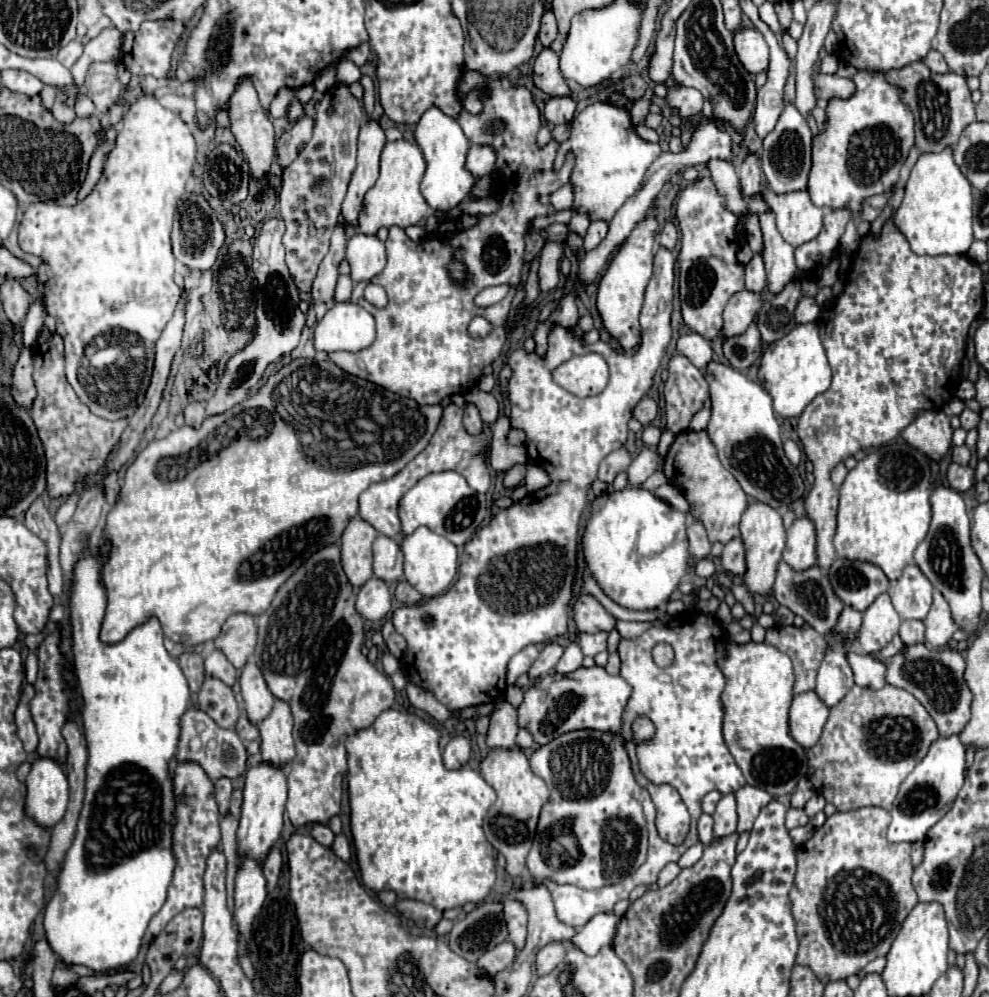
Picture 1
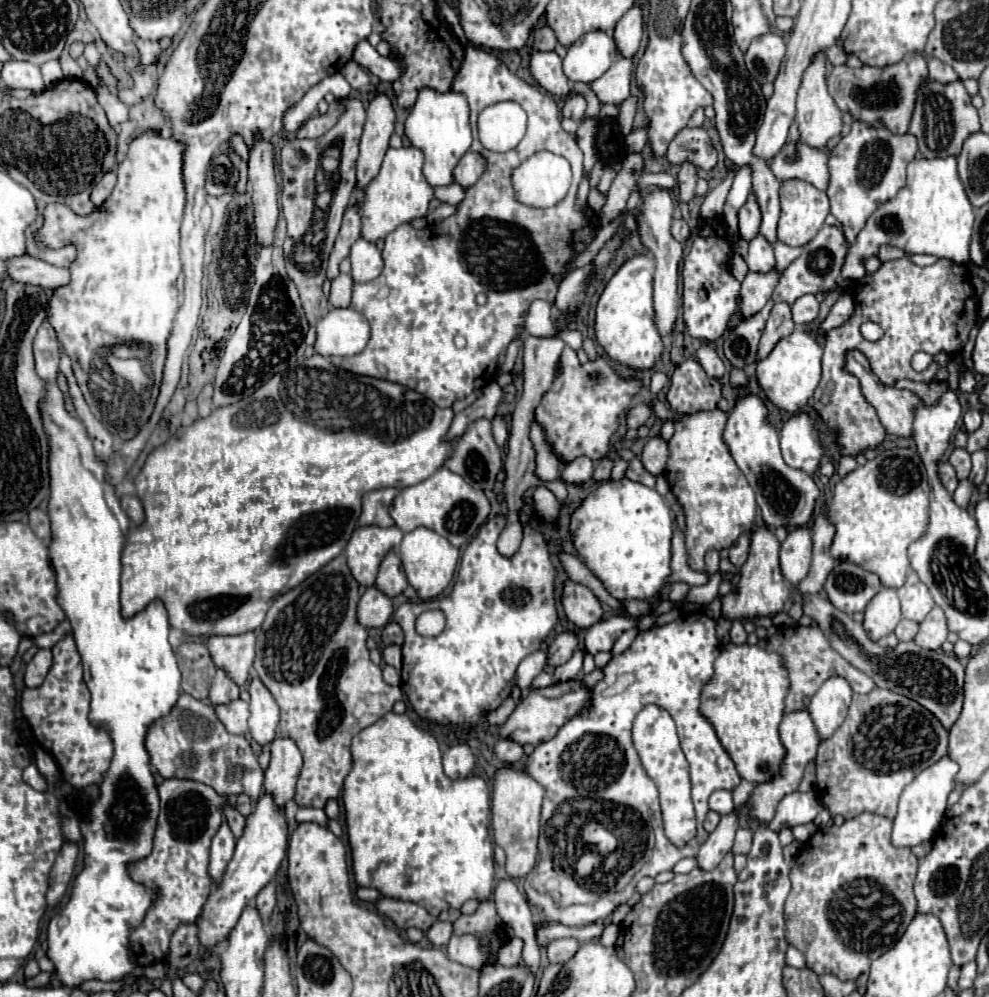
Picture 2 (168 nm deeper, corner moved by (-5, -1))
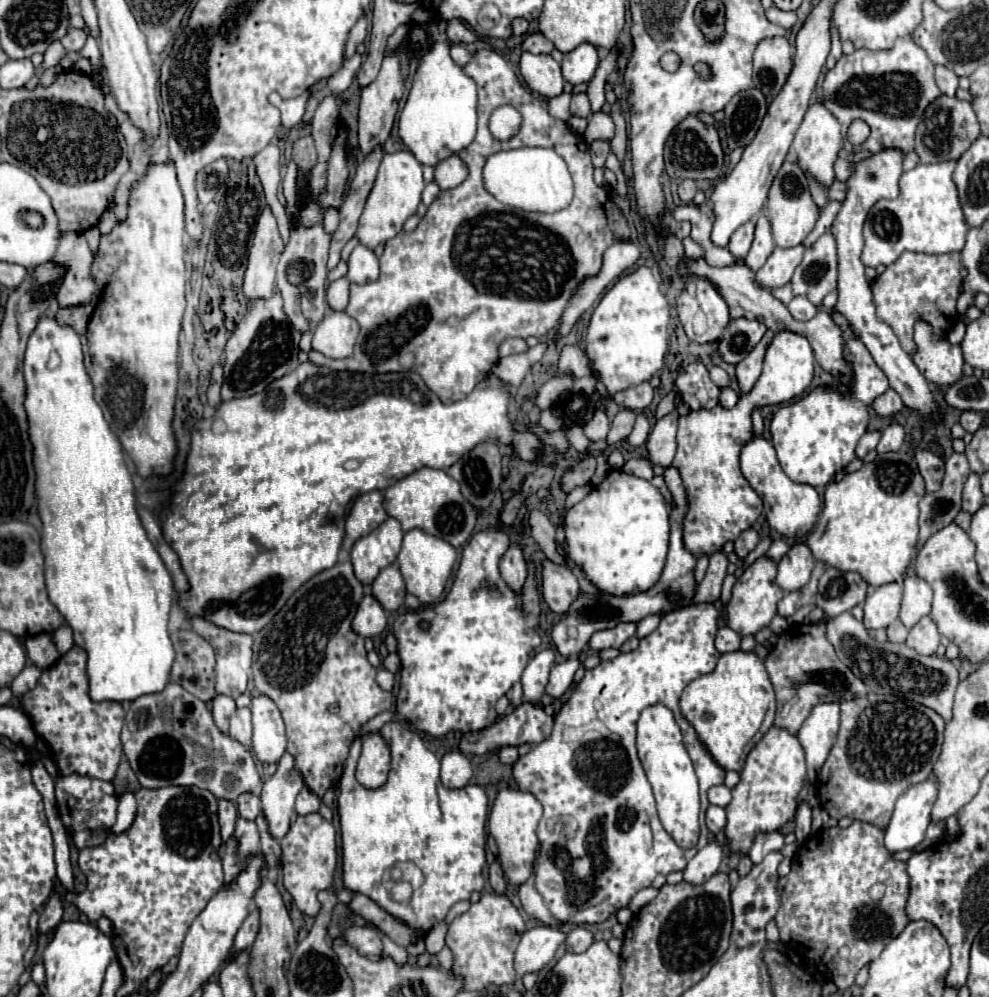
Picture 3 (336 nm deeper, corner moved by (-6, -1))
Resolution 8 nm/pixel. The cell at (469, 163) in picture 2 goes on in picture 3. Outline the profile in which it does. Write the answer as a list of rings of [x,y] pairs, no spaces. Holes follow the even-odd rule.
[[[451,155],[435,167],[435,181],[441,189],[455,189],[467,179],[467,165],[459,155]]]

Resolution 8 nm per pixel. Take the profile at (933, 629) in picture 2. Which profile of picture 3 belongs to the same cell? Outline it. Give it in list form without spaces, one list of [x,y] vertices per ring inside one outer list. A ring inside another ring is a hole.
[[[923,617],[911,631],[905,641],[911,649],[915,649],[921,655],[933,655],[941,643],[939,629],[931,617]]]

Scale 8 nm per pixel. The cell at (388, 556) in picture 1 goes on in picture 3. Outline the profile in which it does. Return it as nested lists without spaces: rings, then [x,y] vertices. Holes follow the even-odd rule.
[[[397,565],[385,567],[373,581],[373,597],[383,605],[385,611],[395,611],[405,601],[405,581]]]

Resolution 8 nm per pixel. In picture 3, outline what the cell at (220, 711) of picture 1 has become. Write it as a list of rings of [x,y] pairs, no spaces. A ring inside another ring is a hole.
[[[247,707],[237,709],[237,713],[231,717],[229,735],[245,747],[251,747],[251,711]]]

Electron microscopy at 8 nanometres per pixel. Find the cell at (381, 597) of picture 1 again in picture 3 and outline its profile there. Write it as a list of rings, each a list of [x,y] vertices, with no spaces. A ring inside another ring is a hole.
[[[365,595],[353,619],[353,631],[361,637],[381,635],[387,627],[387,613],[373,595]]]

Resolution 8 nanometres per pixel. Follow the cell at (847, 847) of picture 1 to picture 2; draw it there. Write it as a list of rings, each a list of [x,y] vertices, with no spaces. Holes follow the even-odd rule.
[[[862,813],[830,831],[816,831],[810,841],[800,847],[790,869],[792,891],[784,909],[786,939],[806,955],[806,963],[814,973],[828,971],[842,981],[854,981],[860,973],[868,973],[870,963],[886,953],[914,919],[916,897],[912,885],[918,859],[910,849],[894,847],[890,843],[890,831],[890,819]]]

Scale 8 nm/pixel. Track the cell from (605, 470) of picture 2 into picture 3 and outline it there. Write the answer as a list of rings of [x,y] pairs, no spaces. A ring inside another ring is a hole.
[[[583,457],[573,469],[569,469],[563,479],[561,485],[563,489],[569,493],[575,485],[587,485],[591,481],[591,477],[595,475],[595,457]]]

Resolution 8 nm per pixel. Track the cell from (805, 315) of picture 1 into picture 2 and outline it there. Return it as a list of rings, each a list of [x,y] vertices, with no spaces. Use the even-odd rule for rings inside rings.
[[[802,295],[800,299],[796,299],[792,303],[792,321],[796,325],[806,325],[810,321],[814,321],[814,317],[818,315],[818,309],[820,309],[820,303],[814,295]]]

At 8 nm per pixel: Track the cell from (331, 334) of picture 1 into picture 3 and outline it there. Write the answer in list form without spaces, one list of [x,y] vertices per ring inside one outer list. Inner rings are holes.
[[[333,311],[327,315],[313,333],[313,351],[319,351],[333,359],[343,359],[353,353],[359,335],[359,323],[347,317],[345,311]]]

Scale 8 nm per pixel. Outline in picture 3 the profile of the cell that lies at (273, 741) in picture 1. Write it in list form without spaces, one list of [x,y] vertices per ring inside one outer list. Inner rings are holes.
[[[283,753],[277,763],[277,771],[263,783],[261,805],[273,837],[281,839],[289,831],[289,821],[295,811],[295,797],[305,787],[303,777],[295,765],[291,753]]]

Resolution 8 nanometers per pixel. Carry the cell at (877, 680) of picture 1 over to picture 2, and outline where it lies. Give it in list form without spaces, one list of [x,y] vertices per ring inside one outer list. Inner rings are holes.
[[[812,623],[810,627],[800,627],[800,625],[780,627],[776,631],[776,635],[766,641],[766,649],[778,653],[788,671],[790,689],[786,695],[784,713],[806,709],[806,701],[802,701],[802,699],[810,699],[820,689],[820,685],[834,675],[846,679],[854,693],[870,693],[870,689],[874,689],[874,681],[870,681],[870,677],[866,677],[862,671],[854,669],[846,659],[838,657],[838,653],[834,653],[834,649],[830,649],[824,633],[820,631],[820,627],[816,623]]]

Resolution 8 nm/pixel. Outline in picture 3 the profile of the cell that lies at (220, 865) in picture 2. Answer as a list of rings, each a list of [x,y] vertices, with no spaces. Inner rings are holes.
[[[221,799],[219,801],[219,825],[221,825],[221,841],[227,843],[231,839],[231,833],[235,831],[237,821],[237,807],[231,801]]]

